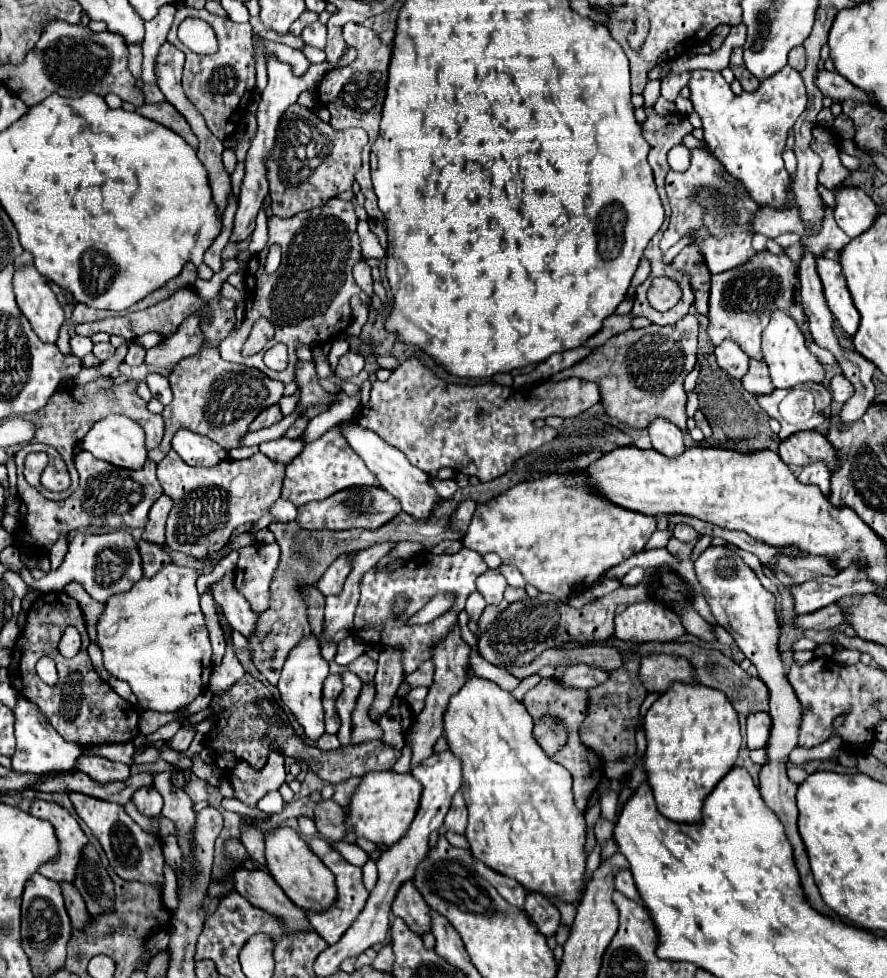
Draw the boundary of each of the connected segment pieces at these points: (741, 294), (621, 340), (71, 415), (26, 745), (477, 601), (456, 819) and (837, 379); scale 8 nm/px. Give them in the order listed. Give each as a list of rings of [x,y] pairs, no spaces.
[[[757,253],[747,265],[733,271],[725,271],[711,277],[711,297],[709,297],[709,325],[707,337],[713,345],[731,339],[743,347],[749,357],[761,359],[761,331],[769,323],[775,307],[791,315],[799,325],[805,321],[805,313],[799,299],[799,277],[787,255]]]
[[[691,313],[675,325],[627,329],[611,337],[601,347],[595,347],[573,367],[555,373],[551,379],[559,381],[579,377],[583,381],[597,383],[601,387],[601,405],[605,413],[633,429],[645,429],[655,415],[661,415],[685,431],[687,393],[683,391],[683,381],[697,361],[697,331],[699,323]]]
[[[101,377],[101,379],[97,379],[93,383],[87,383],[87,385],[81,385],[81,387],[55,391],[55,395],[43,407],[43,411],[31,413],[31,423],[35,425],[35,435],[33,435],[31,443],[47,443],[47,445],[55,447],[59,451],[59,455],[63,457],[69,473],[71,473],[75,443],[79,443],[83,439],[83,435],[89,431],[89,427],[95,421],[105,419],[107,415],[119,413],[119,415],[125,415],[135,423],[139,423],[143,427],[145,435],[147,435],[145,447],[155,449],[164,435],[164,421],[160,414],[151,413],[147,408],[147,403],[139,395],[135,395],[133,391],[135,391],[133,381],[127,381],[123,385],[113,385],[109,381],[109,377]]]
[[[17,697],[15,705],[15,739],[17,739],[17,751],[13,755],[13,771],[15,773],[47,773],[47,771],[73,771],[77,757],[83,753],[83,747],[77,743],[63,741],[57,731],[47,723],[47,717],[35,707],[35,703],[29,703],[29,699]]]
[[[475,591],[473,595],[469,595],[469,597],[467,597],[465,611],[469,613],[469,617],[471,617],[471,619],[475,619],[475,621],[477,621],[477,619],[479,619],[479,615],[481,615],[481,611],[485,609],[485,605],[487,605],[487,603],[485,603],[485,599]]]
[[[457,791],[453,795],[451,809],[449,809],[447,817],[445,817],[445,827],[447,827],[447,831],[459,833],[459,835],[465,833],[465,827],[467,827],[467,807],[465,807],[461,791]]]
[[[835,375],[835,377],[831,379],[829,387],[831,387],[833,399],[839,401],[839,403],[845,403],[845,401],[853,395],[853,391],[855,391],[853,385],[851,385],[851,381],[849,381],[845,375]]]

